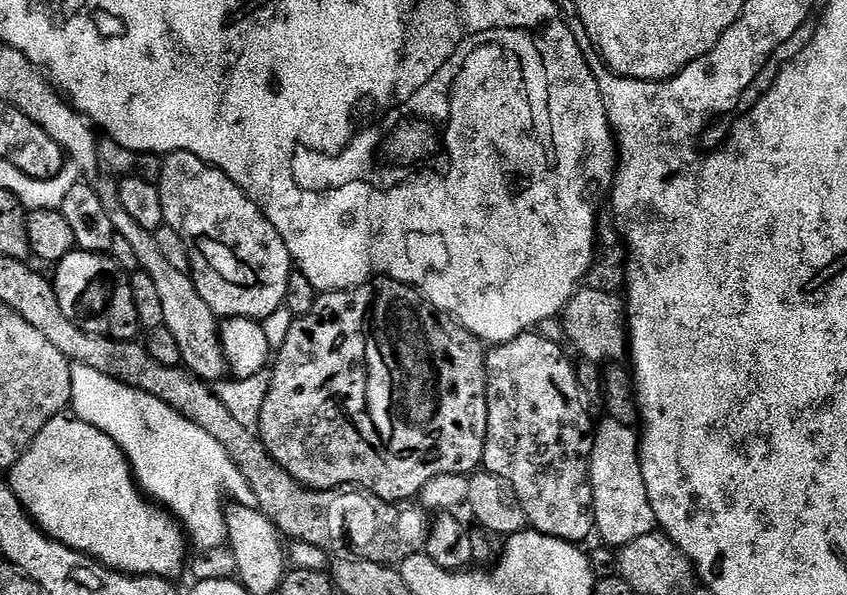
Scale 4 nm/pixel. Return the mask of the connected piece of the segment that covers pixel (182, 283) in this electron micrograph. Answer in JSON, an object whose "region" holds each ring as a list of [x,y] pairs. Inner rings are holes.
{"region":[[[115,195],[104,196],[102,201],[112,223],[113,233],[130,242],[130,250],[134,250],[139,271],[150,274],[150,282],[154,282],[154,290],[158,290],[158,302],[162,302],[164,327],[170,330],[170,334],[174,334],[178,342],[183,367],[205,382],[219,381],[225,375],[226,365],[224,351],[220,348],[218,317],[210,310],[210,306],[206,306],[206,302],[202,302],[191,275],[188,272],[176,272],[174,266],[166,262],[165,256],[158,251],[155,235],[138,226],[138,222],[134,222],[134,218],[126,214]]]}

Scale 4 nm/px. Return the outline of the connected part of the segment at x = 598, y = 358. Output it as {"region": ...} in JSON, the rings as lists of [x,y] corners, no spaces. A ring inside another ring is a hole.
{"region":[[[587,286],[575,292],[562,313],[564,336],[572,343],[577,357],[591,360],[600,366],[605,362],[620,362],[630,348],[626,327],[626,308],[619,295],[602,294],[602,290],[590,290]]]}

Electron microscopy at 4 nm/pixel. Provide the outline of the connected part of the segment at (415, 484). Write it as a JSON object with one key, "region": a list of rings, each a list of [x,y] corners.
{"region":[[[373,278],[345,292],[321,292],[315,298],[316,305],[305,316],[297,315],[293,319],[288,333],[279,341],[280,353],[277,356],[275,353],[270,368],[272,381],[262,402],[258,425],[258,435],[268,456],[303,488],[326,490],[351,486],[393,502],[408,502],[419,497],[422,486],[430,482],[430,478],[438,478],[438,474],[475,473],[484,463],[484,438],[488,428],[488,396],[484,387],[486,352],[481,341],[466,331],[447,328],[445,321],[415,288],[397,280]]]}

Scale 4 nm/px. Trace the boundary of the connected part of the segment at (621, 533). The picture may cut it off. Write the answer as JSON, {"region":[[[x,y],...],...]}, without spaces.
{"region":[[[604,418],[604,421],[595,425],[590,437],[590,451],[588,458],[588,482],[592,487],[592,505],[596,515],[595,531],[605,545],[619,550],[625,544],[634,542],[634,538],[642,538],[650,534],[657,527],[656,515],[650,506],[650,498],[646,494],[646,482],[642,478],[642,466],[640,465],[640,446],[637,433],[632,433],[629,425],[618,422],[611,418]]]}

